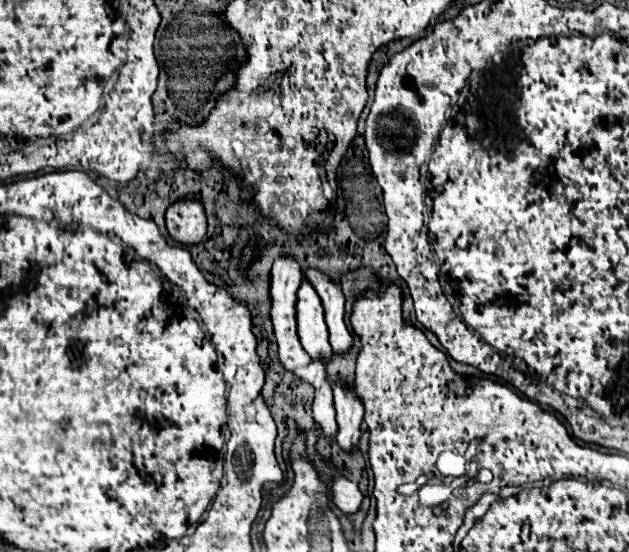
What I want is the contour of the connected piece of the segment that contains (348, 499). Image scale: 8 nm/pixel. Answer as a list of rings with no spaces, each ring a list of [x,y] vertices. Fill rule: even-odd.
[[[338,476],[334,478],[332,482],[332,498],[334,498],[334,504],[344,512],[344,514],[356,514],[362,506],[362,500],[364,500],[364,494],[360,492],[358,484],[350,482],[348,478],[344,476]]]

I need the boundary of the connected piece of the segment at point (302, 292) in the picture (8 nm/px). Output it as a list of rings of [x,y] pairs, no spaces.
[[[304,278],[296,296],[296,322],[302,348],[310,354],[310,358],[324,356],[324,360],[330,360],[332,348],[328,344],[328,328],[324,322],[324,308],[318,292]]]

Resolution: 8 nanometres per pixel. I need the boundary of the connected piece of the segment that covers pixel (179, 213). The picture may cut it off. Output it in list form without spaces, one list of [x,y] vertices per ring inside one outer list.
[[[184,198],[166,210],[166,226],[172,240],[196,244],[206,236],[206,212],[200,200]]]

